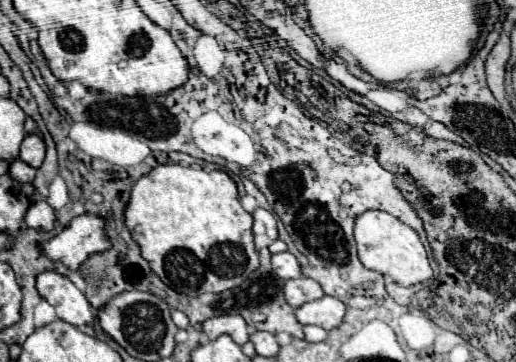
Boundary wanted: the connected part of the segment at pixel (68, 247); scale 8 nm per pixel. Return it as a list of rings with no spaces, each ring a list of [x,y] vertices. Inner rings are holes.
[[[82,215],[74,217],[74,221],[70,221],[60,235],[46,241],[42,245],[42,253],[46,253],[52,261],[62,263],[70,271],[76,271],[90,253],[98,253],[108,247],[110,243],[104,235],[102,217]]]

